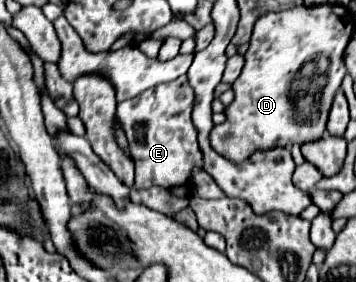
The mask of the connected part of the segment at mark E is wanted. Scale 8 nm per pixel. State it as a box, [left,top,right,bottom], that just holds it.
[118,76,202,188]

